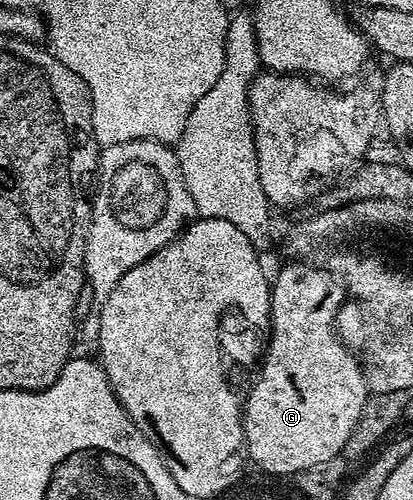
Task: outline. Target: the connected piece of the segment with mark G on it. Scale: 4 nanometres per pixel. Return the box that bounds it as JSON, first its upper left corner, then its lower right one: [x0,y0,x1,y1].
[243,263,369,469]

